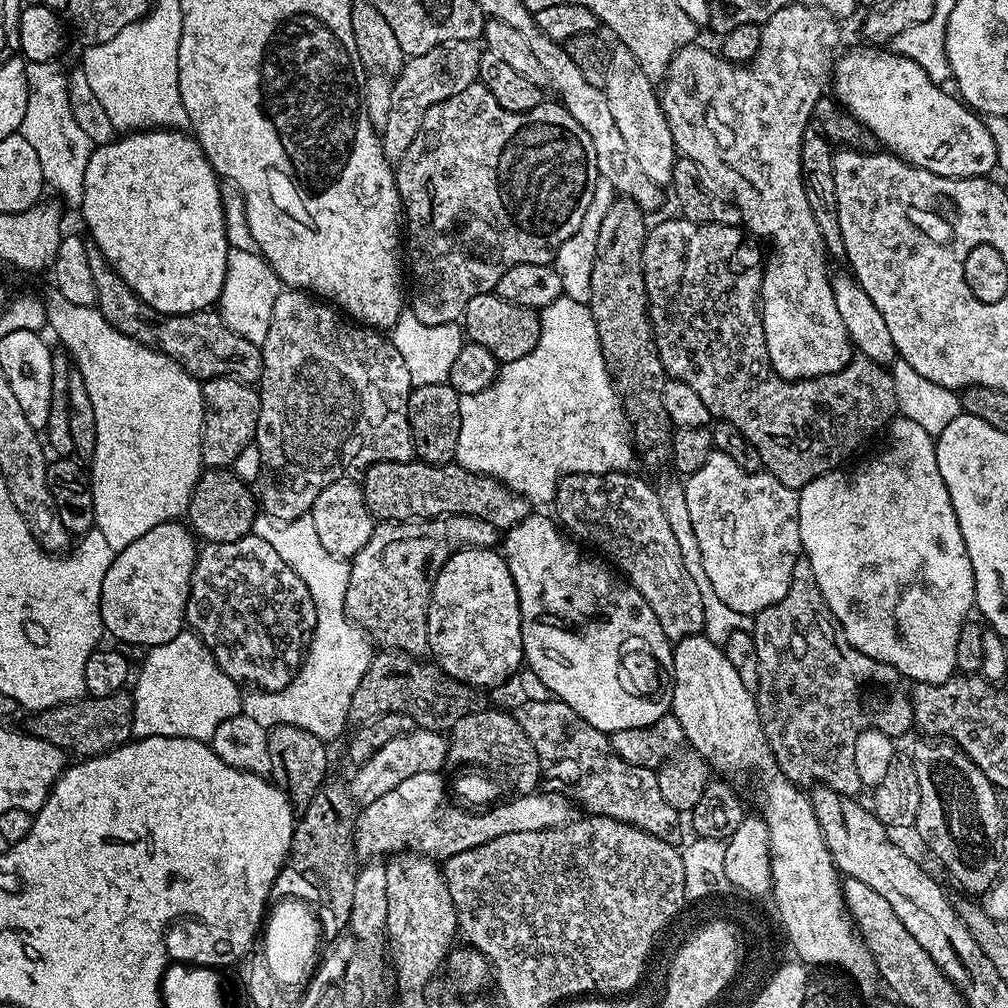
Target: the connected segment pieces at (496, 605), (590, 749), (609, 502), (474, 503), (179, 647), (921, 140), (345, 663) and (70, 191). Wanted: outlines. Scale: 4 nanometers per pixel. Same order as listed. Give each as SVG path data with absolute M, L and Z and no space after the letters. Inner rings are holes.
M464 548L455 552L436 573L428 607L428 647L431 659L442 671L481 690L506 683L520 664L522 668L525 658L518 590L503 555L496 548Z
M547 699L528 700L514 712L518 726L522 726L538 754L543 779L552 780L551 787L571 798L579 807L581 804L585 813L633 824L652 836L671 837L682 816L670 806L670 802L666 802L666 798L662 798L656 772L622 762L622 758L614 754L611 739L605 733L590 726L586 718L574 714L566 702Z
M607 472L605 476L563 476L560 485L556 487L555 515L577 541L589 540L594 547L601 548L613 560L611 563L623 573L628 583L633 584L644 595L646 602L650 602L650 610L654 610L669 640L675 642L687 636L701 635L704 630L702 594L698 594L698 586L694 586L694 578L690 578L690 573L686 570L682 550L678 550L678 538L674 538L674 530L670 530L670 522L666 522L666 514L660 505L660 493L646 481L632 475L628 472Z
M415 458L406 462L383 460L364 469L362 487L366 506L380 522L473 516L482 518L482 522L490 522L490 526L498 530L507 530L530 515L529 502L522 498L522 494L510 490L501 480L471 472L455 462L424 464Z
M191 630L179 632L170 642L147 649L140 673L135 673L136 689L131 689L132 735L165 736L211 741L212 735L234 715L234 682L213 658L211 650Z
M863 46L864 48L856 48L853 52L848 52L839 57L834 64L834 88L836 84L835 99L839 100L843 107L848 109L851 116L858 118L858 122L866 125L875 136L880 140L881 145L893 156L898 156L905 160L907 164L911 164L914 168L925 168L930 170L930 174L938 174L946 178L958 178L965 180L966 178L974 178L975 176L987 177L991 168L997 167L996 151L994 150L994 138L990 138L990 132L986 130L983 119L973 109L965 106L951 91L943 92L945 89L941 85L936 84L927 76L925 70L908 57L904 57L893 50L885 50L880 46Z
M260 514L256 518L255 531L270 542L270 546L278 550L282 562L306 582L306 590L310 590L310 598L314 598L316 625L296 677L277 692L249 691L252 693L244 700L243 715L254 718L258 726L269 730L280 724L298 726L298 730L310 730L310 734L320 740L331 742L345 735L344 723L350 720L348 711L354 690L358 690L358 682L362 682L362 674L366 674L374 655L372 641L363 628L356 627L349 620L344 609L346 586L350 582L349 561L322 547L310 514L276 523Z
M57 61L28 62L24 73L27 78L27 108L20 123L19 135L38 153L45 183L62 196L61 201L74 210L84 197L86 166L96 147L85 131L79 127L69 104L68 77ZM67 203L67 204L66 204Z

